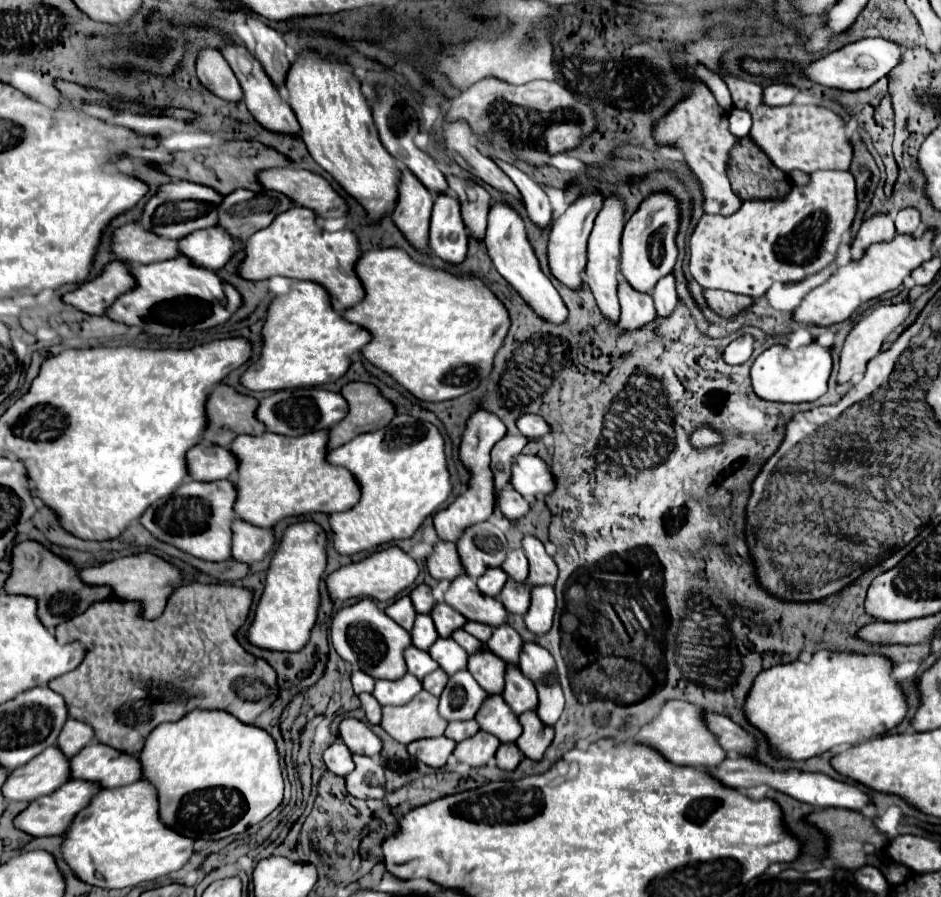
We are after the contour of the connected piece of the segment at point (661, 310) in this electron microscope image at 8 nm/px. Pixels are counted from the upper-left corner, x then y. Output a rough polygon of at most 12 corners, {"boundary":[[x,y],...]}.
{"boundary":[[672,272],[658,280],[652,296],[658,316],[670,316],[678,304]]}

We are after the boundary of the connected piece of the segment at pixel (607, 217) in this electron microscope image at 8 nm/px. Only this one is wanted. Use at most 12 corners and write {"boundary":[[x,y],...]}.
{"boundary":[[608,196],[588,240],[586,282],[618,320],[626,202]]}

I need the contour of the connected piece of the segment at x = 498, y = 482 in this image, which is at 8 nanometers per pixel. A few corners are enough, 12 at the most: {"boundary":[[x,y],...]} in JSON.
{"boundary":[[504,436],[492,448],[494,492],[510,484],[510,466],[528,442]]}

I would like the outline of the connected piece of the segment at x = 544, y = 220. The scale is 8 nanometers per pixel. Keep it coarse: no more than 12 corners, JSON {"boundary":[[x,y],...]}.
{"boundary":[[492,160],[512,178],[530,220],[548,226],[552,206],[546,192],[514,164]]}

